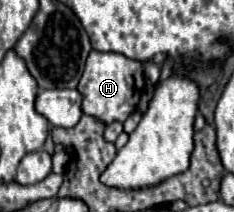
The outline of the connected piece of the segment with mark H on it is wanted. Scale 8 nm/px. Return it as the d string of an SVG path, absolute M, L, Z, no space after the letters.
M92 50L86 60L86 68L80 78L78 90L84 96L84 102L82 102L84 114L100 118L104 124L110 124L116 120L124 122L130 114L137 111L142 90L144 90L142 64L138 60L130 60L122 54Z

